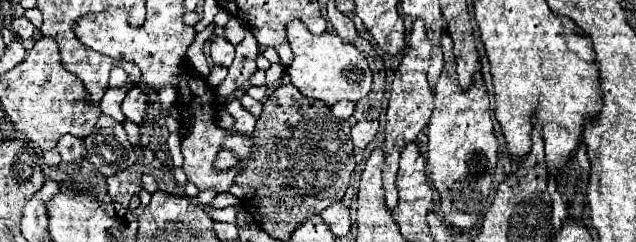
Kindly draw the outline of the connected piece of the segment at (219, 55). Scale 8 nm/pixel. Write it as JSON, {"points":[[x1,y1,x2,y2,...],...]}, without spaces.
{"points":[[215,37,213,39,213,45,211,45,211,59,213,59,213,65,231,65,235,57,235,45,229,43,225,37]]}

